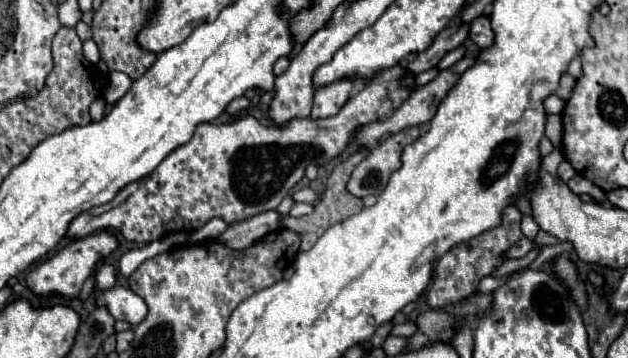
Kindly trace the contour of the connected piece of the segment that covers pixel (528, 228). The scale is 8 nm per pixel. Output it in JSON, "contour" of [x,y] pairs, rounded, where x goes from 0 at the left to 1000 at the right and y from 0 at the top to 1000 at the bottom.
{"contour":[[[833,601],[830,612],[830,642],[836,662],[850,670],[860,637],[846,603]]]}

